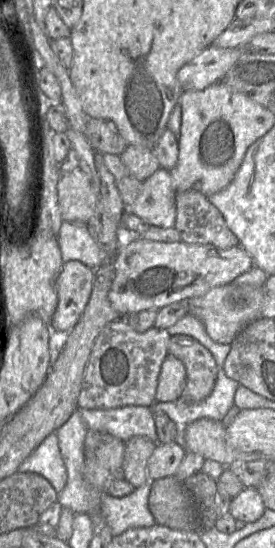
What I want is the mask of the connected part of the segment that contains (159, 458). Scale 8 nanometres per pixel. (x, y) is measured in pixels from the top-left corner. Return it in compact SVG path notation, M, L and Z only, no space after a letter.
M178 443L157 444L147 464L147 476L150 481L165 477L174 477L186 455L186 450Z

